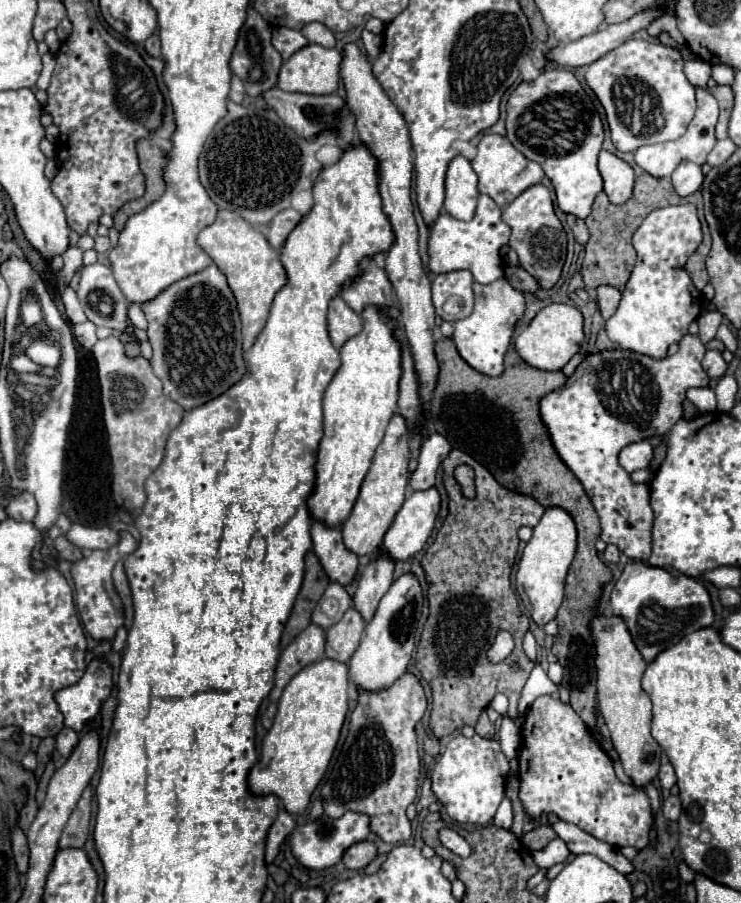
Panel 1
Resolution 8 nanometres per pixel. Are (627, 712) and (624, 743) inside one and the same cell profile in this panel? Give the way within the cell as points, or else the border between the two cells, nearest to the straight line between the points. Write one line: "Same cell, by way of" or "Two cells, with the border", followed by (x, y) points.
Same cell, by way of (627, 735)

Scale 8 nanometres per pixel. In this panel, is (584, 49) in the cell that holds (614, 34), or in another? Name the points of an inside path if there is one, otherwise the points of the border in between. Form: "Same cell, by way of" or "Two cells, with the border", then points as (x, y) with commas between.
Same cell, by way of (600, 39)

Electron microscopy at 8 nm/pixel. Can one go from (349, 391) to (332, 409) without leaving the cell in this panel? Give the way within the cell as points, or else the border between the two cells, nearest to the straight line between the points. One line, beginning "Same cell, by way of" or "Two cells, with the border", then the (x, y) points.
Same cell, by way of (340, 406)

